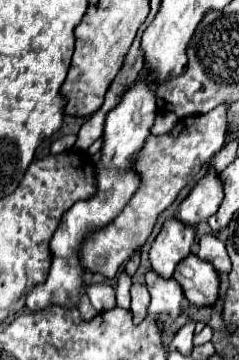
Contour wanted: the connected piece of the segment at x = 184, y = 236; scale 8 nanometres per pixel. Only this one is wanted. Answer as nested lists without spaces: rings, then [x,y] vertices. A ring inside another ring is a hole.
[[[176,219],[166,221],[150,249],[152,269],[158,275],[170,279],[174,275],[176,265],[192,253],[190,251],[192,243],[194,243],[194,227],[188,227]]]

